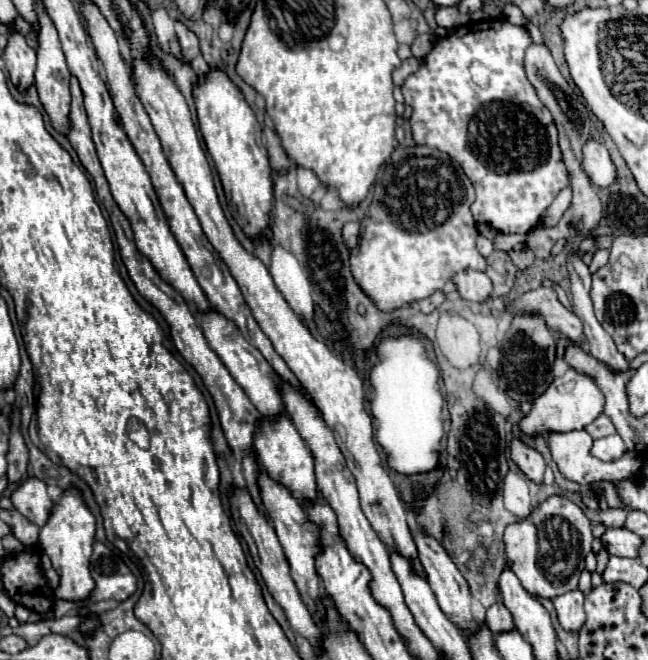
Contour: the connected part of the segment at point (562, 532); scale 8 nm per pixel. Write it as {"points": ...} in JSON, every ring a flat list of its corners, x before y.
{"points":[[554,495,528,519,508,525,504,531,504,545,506,561,522,587,534,597,554,599,578,589,578,579,586,565,584,559,592,551,592,523,570,499]]}

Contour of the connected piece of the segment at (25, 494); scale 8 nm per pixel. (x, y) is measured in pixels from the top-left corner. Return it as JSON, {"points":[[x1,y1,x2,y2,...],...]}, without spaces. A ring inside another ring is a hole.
{"points":[[36,477,26,479,12,493,10,499,14,503,14,509,18,509,28,521,32,521,38,527,44,527,44,523,48,521,52,507,54,507,54,503,50,501,50,497,46,493,46,483,42,483]]}

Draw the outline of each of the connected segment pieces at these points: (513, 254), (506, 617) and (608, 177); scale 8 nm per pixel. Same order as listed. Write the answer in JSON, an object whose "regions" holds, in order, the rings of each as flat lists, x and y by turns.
{"regions":[[[508,251,508,257,512,259,512,263,514,263,518,269,526,269,528,265,534,263,532,251]],[[502,603,492,605,492,607,488,609,488,613,486,613,486,627,488,627,494,635,512,631,512,629,514,629,514,623,512,623,510,611,508,611]],[[592,139,582,147,582,169,586,171,590,183,596,187,608,187,616,179,616,167,606,147]]]}

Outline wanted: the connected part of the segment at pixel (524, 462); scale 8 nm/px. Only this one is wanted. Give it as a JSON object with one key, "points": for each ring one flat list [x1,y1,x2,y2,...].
{"points":[[512,439,510,445,510,453,512,453,512,461,518,465,518,469,536,485,544,483,544,471,546,471,546,463,542,459,542,455,538,451,534,451,532,447,524,445,520,439]]}

